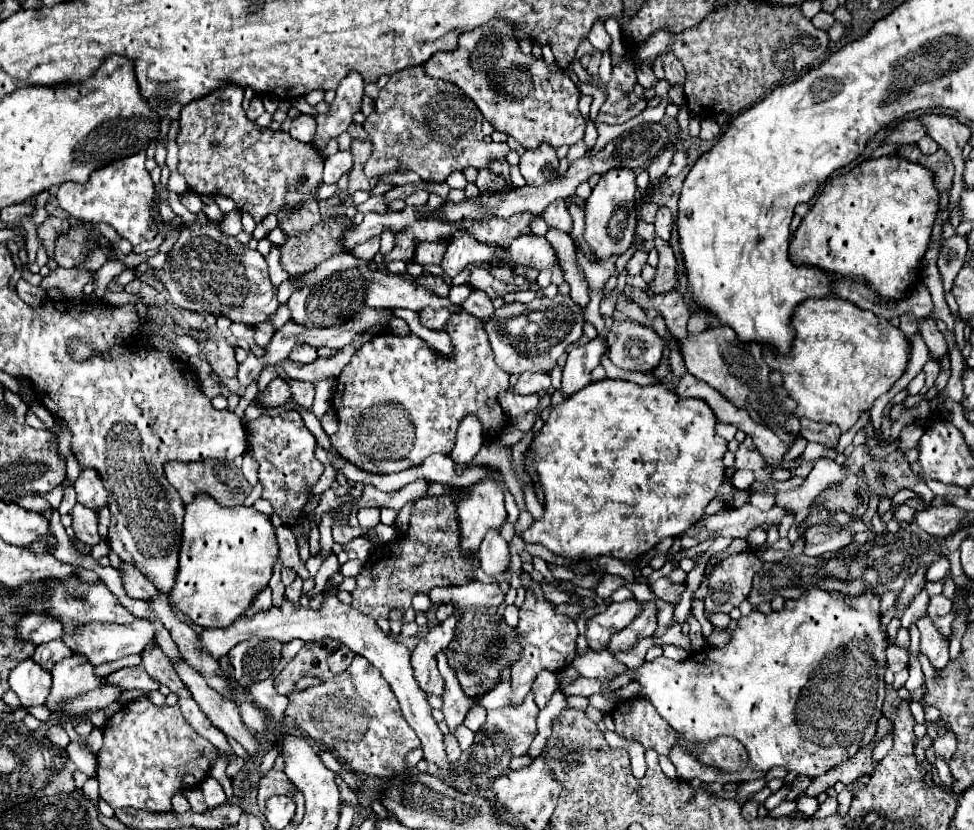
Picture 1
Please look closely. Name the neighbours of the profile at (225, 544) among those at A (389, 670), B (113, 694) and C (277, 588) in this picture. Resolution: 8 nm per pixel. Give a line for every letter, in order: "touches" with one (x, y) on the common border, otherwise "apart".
A: touches (224, 626)
B: apart
C: touches (272, 572)

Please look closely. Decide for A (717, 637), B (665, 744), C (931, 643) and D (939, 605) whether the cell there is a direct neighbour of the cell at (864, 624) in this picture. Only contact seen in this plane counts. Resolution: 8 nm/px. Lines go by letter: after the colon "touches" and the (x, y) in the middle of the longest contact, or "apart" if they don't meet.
A: touches (722, 646)
B: touches (664, 719)
C: apart
D: apart

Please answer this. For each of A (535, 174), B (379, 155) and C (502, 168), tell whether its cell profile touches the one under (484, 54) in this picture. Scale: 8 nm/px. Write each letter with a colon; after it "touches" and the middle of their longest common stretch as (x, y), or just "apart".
A: touches (540, 144)
B: touches (457, 86)
C: apart

